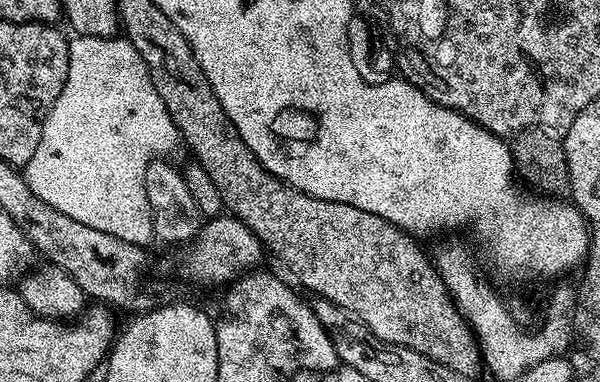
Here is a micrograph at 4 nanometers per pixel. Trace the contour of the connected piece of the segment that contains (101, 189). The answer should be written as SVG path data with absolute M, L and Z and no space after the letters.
M76 35L68 44L68 76L66 85L62 85L62 93L58 93L58 101L50 109L46 121L42 125L42 133L38 141L38 149L34 149L34 157L30 157L26 168L26 178L30 189L46 205L58 209L66 217L74 217L74 221L82 221L90 229L102 229L102 233L114 233L114 237L122 237L122 241L130 241L134 245L144 247L148 242L153 242L152 214L150 201L146 201L146 169L161 157L181 146L180 130L174 125L162 97L158 97L158 89L154 89L154 81L134 45L127 37L113 37L110 35Z

